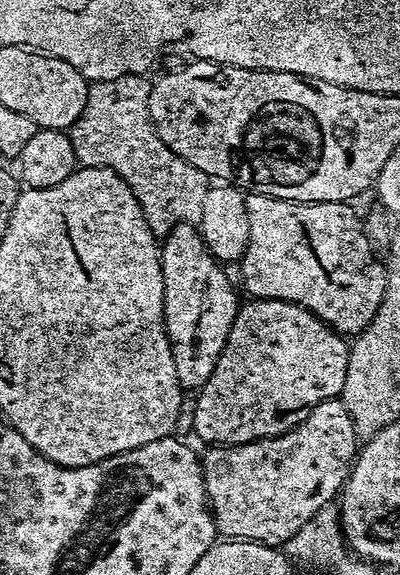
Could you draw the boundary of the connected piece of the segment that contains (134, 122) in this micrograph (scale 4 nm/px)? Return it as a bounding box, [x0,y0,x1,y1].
[70,87,210,238]

